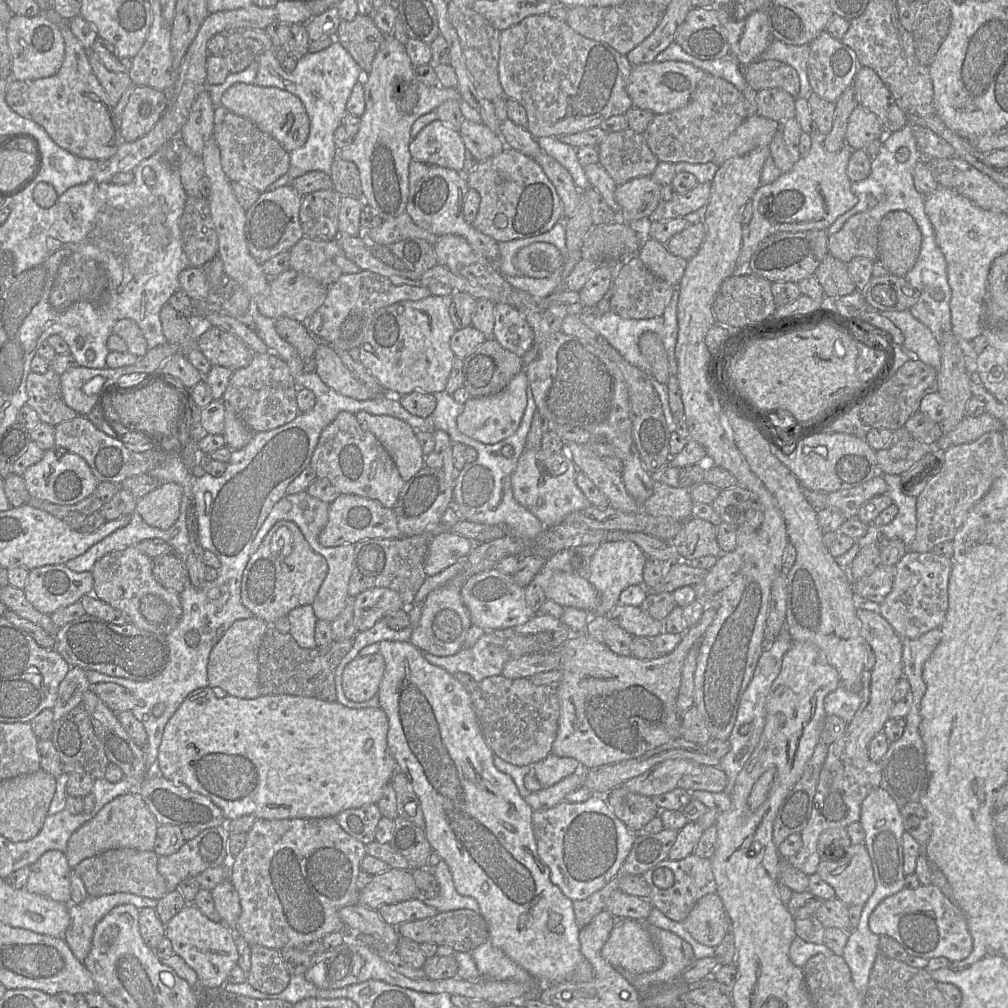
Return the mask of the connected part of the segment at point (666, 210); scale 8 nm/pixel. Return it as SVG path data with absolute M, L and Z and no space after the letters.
M698 183L693 189L677 194L670 201L662 201L650 215L649 221L685 217L706 206L711 195L711 183Z

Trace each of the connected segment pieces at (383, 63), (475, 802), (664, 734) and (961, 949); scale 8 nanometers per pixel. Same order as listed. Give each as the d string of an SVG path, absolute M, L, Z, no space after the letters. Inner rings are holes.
M387 36L378 49L371 70L364 74L365 111L360 116L358 132L351 144L338 149L336 158L353 162L360 174L362 199L373 208L383 220L393 219L406 211L409 196L409 164L412 160L409 145L411 128L422 115L436 110L447 100L461 101L457 88L427 86L415 75L415 67L407 54L405 44L393 36ZM399 80L414 84L417 88L418 102L410 113L402 109L401 92L397 90Z
M381 641L379 653L385 660L385 671L378 691L379 707L388 718L387 743L392 757L396 760L397 771L404 773L417 795L424 819L425 835L431 847L448 865L456 891L463 896L474 898L480 907L480 914L486 921L488 939L492 945L503 951L512 961L526 970L538 981L538 987L562 982L588 982L594 977L591 964L585 960L580 951L580 926L576 922L573 901L563 894L561 889L550 879L550 869L539 858L537 842L532 828L534 810L520 795L512 778L498 770L493 762L494 753L486 743L473 709L471 694L463 685L445 669L427 661L424 653L410 641Z
M715 594L711 603L705 606L700 620L683 634L680 644L671 653L655 659L620 656L585 632L571 635L560 646L562 659L560 668L557 670L562 672L563 677L556 687L560 703L560 716L551 753L559 757L574 758L581 764L582 769L586 770L639 758L648 751L679 738L681 716L677 712L676 702L684 661L689 649L696 642L701 642L719 605L718 594Z
M933 884L920 885L916 889L903 888L882 900L870 915L870 930L877 935L887 935L895 939L911 956L924 959L945 957L951 962L966 959L973 950L973 938L966 918L959 907Z

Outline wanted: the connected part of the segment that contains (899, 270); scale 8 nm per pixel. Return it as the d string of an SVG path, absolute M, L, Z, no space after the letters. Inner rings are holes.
M896 210L888 212L881 220L878 234L878 260L881 261L889 274L903 276L915 265L922 246L922 233L914 218L906 211Z

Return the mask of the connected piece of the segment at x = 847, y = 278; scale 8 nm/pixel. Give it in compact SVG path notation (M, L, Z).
M829 253L814 275L821 284L827 301L833 301L856 291L856 285L847 269L847 263L834 258Z

